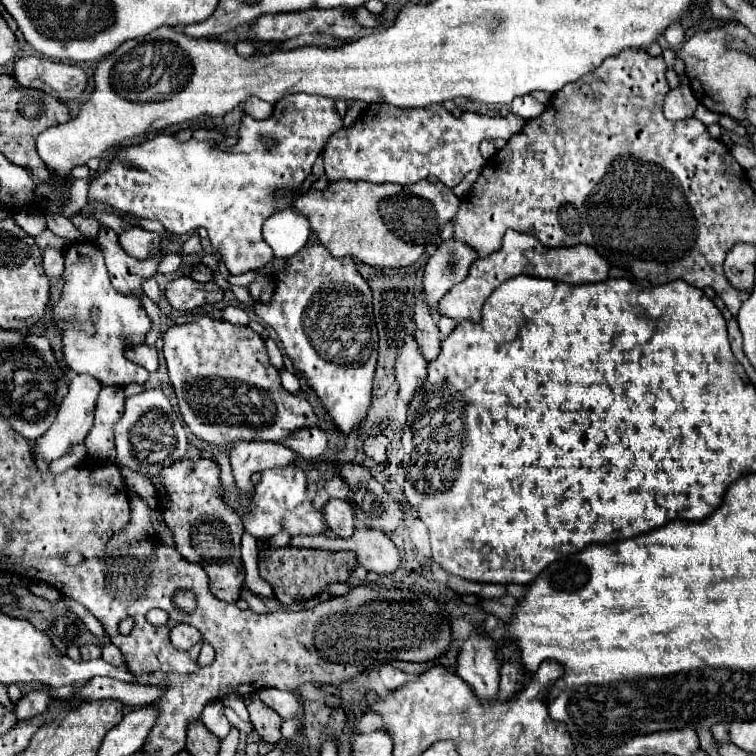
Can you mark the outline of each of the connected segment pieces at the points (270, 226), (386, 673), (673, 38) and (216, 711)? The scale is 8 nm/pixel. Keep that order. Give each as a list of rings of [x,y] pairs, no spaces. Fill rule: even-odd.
[[[286,208],[278,214],[272,214],[264,222],[266,244],[274,250],[276,258],[288,258],[298,252],[310,236],[310,224],[306,216],[296,214],[292,208]]]
[[[388,664],[380,666],[380,678],[382,678],[382,682],[388,690],[396,690],[398,686],[406,684],[406,680],[408,680],[408,676],[402,670],[398,670],[394,666],[388,666]]]
[[[672,22],[670,24],[670,28],[668,30],[664,30],[664,38],[666,38],[666,42],[674,48],[674,50],[678,50],[680,48],[680,44],[684,44],[684,38],[686,38],[686,30],[682,28],[682,24],[678,22]]]
[[[210,702],[206,708],[204,708],[204,714],[202,714],[202,724],[214,734],[218,736],[220,740],[228,736],[232,724],[228,722],[228,718],[224,716],[224,706],[222,702]]]

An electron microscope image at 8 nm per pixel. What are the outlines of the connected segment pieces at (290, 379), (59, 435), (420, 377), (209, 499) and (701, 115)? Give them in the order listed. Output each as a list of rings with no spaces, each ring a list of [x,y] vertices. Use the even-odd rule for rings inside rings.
[[[286,368],[280,370],[280,382],[282,382],[282,386],[284,386],[288,392],[292,392],[292,394],[296,394],[296,392],[300,390],[298,378],[296,378],[292,372],[288,372]]]
[[[76,374],[70,380],[68,394],[60,402],[60,408],[58,408],[54,424],[50,426],[46,436],[42,436],[42,438],[38,438],[38,442],[34,442],[32,452],[36,456],[40,456],[42,460],[52,462],[52,460],[64,456],[74,444],[82,444],[84,438],[88,436],[88,432],[94,426],[94,408],[96,408],[96,398],[98,398],[100,388],[102,388],[102,384],[94,376],[90,376],[90,374]]]
[[[406,334],[404,346],[396,356],[396,380],[400,384],[400,396],[408,404],[414,390],[426,380],[426,360],[412,334]]]
[[[186,458],[162,468],[158,476],[150,478],[160,500],[166,524],[174,534],[176,550],[190,562],[204,568],[210,580],[210,592],[218,600],[236,602],[244,588],[244,566],[240,560],[240,538],[244,534],[242,518],[230,504],[224,504],[220,466],[210,458]]]
[[[698,104],[696,112],[694,112],[694,118],[698,118],[700,122],[704,122],[706,126],[710,126],[710,124],[718,122],[718,114],[714,114],[714,112],[706,110],[706,106],[702,106],[702,104]]]

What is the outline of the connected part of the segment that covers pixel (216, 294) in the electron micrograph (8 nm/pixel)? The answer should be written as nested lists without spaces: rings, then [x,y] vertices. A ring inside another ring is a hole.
[[[188,276],[174,278],[166,286],[166,300],[172,308],[176,310],[194,310],[204,304],[214,304],[220,302],[224,296],[224,290],[216,282],[208,284],[198,284]]]

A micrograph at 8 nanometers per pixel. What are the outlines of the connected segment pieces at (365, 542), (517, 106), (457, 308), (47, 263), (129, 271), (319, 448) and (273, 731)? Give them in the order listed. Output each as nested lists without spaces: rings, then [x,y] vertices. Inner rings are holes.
[[[356,526],[354,536],[348,540],[320,538],[320,536],[294,536],[292,546],[296,548],[324,548],[324,550],[350,550],[356,554],[358,564],[376,574],[390,574],[400,564],[400,552],[394,542],[382,532],[366,526]]]
[[[522,96],[522,98],[516,98],[512,102],[512,112],[518,114],[518,116],[522,116],[522,118],[526,118],[526,120],[540,116],[544,110],[546,110],[546,106],[540,104],[540,102],[536,102],[530,96]]]
[[[508,230],[504,234],[504,246],[486,256],[478,258],[462,284],[454,286],[438,304],[440,316],[448,316],[454,322],[472,320],[478,322],[482,318],[482,306],[486,298],[492,294],[494,288],[498,288],[504,280],[514,278],[518,274],[528,274],[534,278],[550,278],[558,282],[570,282],[570,284],[588,284],[588,282],[602,282],[608,278],[608,262],[592,248],[592,246],[574,246],[574,248],[546,248],[542,246],[534,236]]]
[[[44,248],[44,272],[50,278],[60,278],[64,270],[64,262],[62,262],[62,254],[54,248]]]
[[[100,228],[96,244],[104,252],[106,268],[108,268],[108,274],[110,274],[112,282],[114,282],[114,288],[120,290],[120,292],[140,294],[146,312],[154,316],[158,312],[158,306],[144,296],[142,280],[150,278],[150,276],[154,276],[158,272],[158,264],[166,256],[166,252],[160,250],[154,258],[148,258],[148,260],[134,260],[120,248],[116,232],[112,232],[108,228]]]
[[[302,428],[290,434],[290,438],[284,438],[280,444],[294,450],[302,458],[316,458],[326,450],[328,438],[320,428]]]
[[[256,694],[246,696],[244,702],[250,712],[250,720],[254,724],[254,730],[260,734],[260,740],[264,744],[278,744],[282,740],[282,734],[280,734],[282,718],[274,710],[270,710],[268,706],[262,706],[262,702],[258,702]]]

